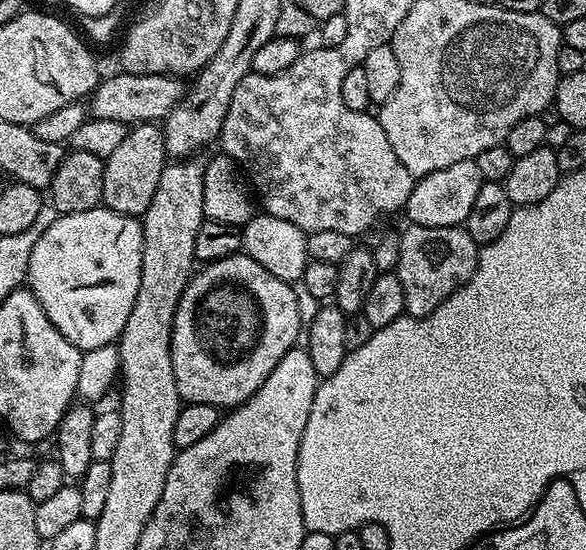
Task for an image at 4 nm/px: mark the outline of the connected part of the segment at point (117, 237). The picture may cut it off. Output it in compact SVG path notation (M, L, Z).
M104 204L91 208L87 212L71 212L70 214L62 214L55 220L55 224L51 224L51 228L47 228L47 232L43 232L43 236L39 236L35 248L31 248L31 260L29 261L29 276L27 279L28 289L32 290L35 300L42 305L43 312L51 320L51 324L58 329L82 352L94 350L95 348L103 348L111 346L120 338L123 328L127 324L127 316L131 316L131 307L135 304L135 295L139 293L139 276L143 268L143 228L141 227L141 218L132 218L126 214L120 214L114 210L109 210Z

